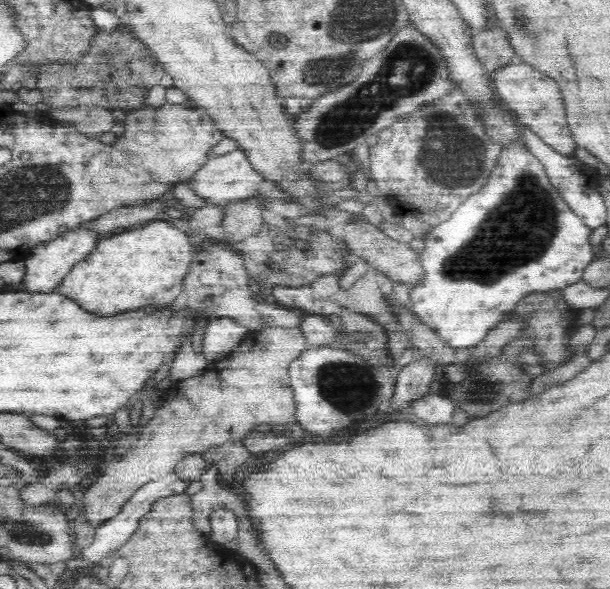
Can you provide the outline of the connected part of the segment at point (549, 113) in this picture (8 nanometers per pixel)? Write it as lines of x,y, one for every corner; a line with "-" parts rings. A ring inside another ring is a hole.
521,58
510,65
497,68
491,73
491,76
497,91
502,95
508,108
518,112
521,122
530,126
546,144
564,154
572,153
578,148
567,123
563,96
556,80
548,78
546,74
536,70
534,64
530,64
527,60

